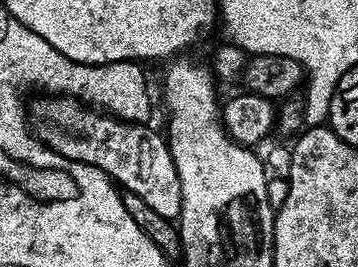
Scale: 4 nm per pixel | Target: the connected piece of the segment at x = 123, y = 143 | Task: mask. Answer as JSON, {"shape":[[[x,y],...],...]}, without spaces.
{"shape":[[[57,94],[52,98],[41,98],[31,104],[31,128],[38,140],[43,141],[49,148],[54,148],[61,156],[68,160],[78,160],[103,169],[109,179],[116,182],[125,192],[139,194],[143,202],[148,202],[155,211],[163,214],[163,218],[176,221],[181,215],[183,206],[183,190],[179,186],[179,174],[175,162],[171,158],[166,137],[151,129],[145,128],[141,122],[126,122],[116,115],[106,114],[93,106],[86,106],[78,97],[68,94]]]}

